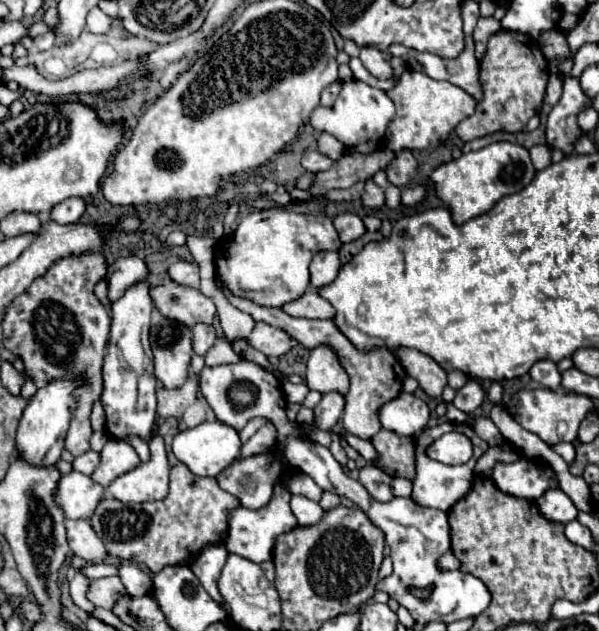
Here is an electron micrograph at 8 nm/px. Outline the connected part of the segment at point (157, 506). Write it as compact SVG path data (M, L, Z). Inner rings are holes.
M177 464L171 468L167 498L143 504L123 504L107 496L97 504L89 522L109 556L133 560L145 564L151 572L159 572L169 564L191 564L207 544L225 542L227 514L239 505L235 496L219 488L215 478L199 478L187 466Z

